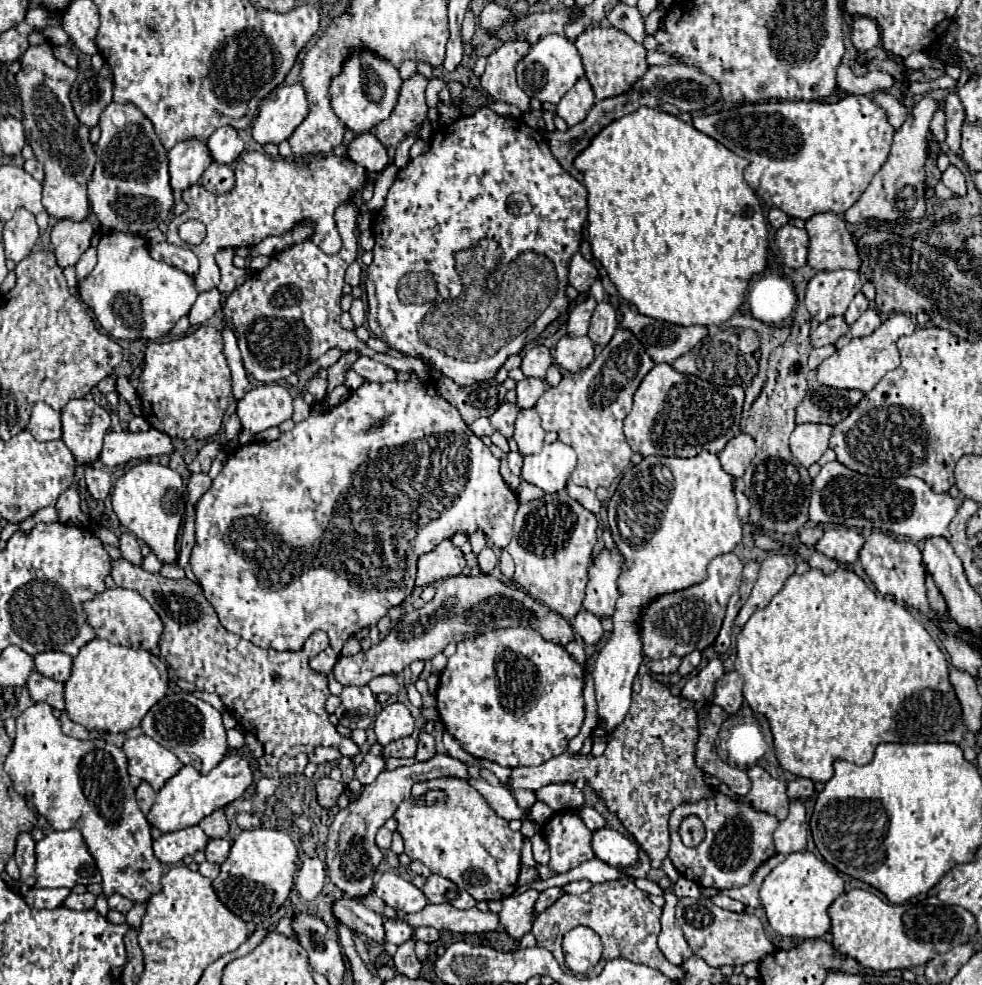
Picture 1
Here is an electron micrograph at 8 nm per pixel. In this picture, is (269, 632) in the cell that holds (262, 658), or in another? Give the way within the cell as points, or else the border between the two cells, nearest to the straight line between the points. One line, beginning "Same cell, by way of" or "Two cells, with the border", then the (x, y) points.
Two cells, with the border (229, 631), (253, 643), (256, 647), (275, 649), (279, 652), (300, 652), (308, 639)

